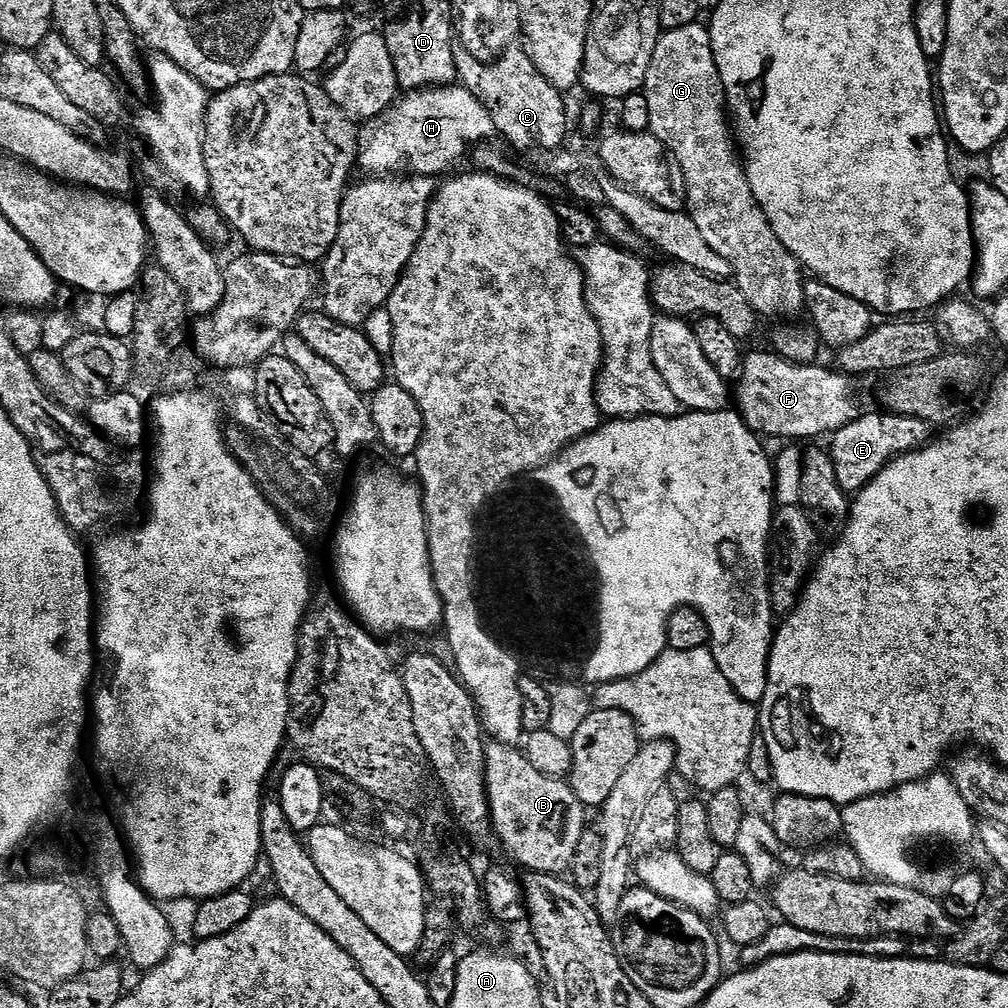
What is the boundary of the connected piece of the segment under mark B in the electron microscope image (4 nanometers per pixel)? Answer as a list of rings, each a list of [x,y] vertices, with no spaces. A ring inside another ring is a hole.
[[[495,742],[486,748],[486,781],[495,835],[512,851],[513,858],[525,864],[528,872],[565,875],[574,862],[579,838],[588,826],[588,810],[569,781],[534,770],[523,751]]]

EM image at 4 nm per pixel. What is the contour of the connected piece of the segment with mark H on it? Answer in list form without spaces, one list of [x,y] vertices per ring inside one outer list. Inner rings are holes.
[[[463,86],[425,88],[401,95],[376,125],[377,128],[366,136],[358,149],[359,171],[364,171],[363,175],[368,178],[388,178],[393,174],[443,177],[453,171],[451,168],[455,166],[456,160],[462,159],[464,155],[467,157],[470,150],[491,141],[488,139],[497,135],[486,107]]]

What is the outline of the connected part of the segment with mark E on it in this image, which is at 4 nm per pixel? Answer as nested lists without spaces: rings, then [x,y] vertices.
[[[877,410],[857,415],[846,426],[831,433],[830,455],[834,462],[834,474],[838,474],[838,486],[849,494],[860,492],[890,461],[907,452],[919,450],[929,443],[930,425],[914,417],[896,416],[892,412]]]

